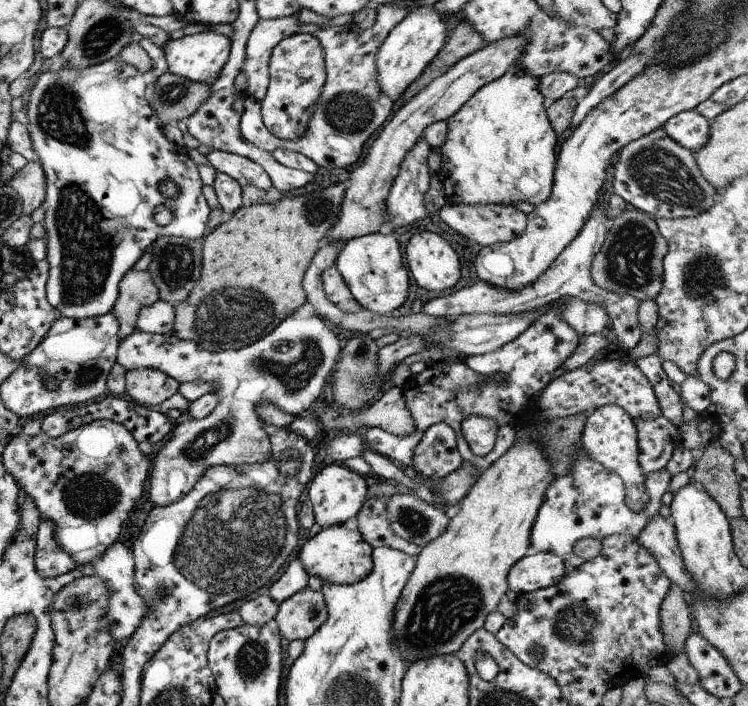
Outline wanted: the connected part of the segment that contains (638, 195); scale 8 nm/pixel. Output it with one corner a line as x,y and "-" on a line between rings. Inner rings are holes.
663,127
624,145
612,168
614,194
656,220
698,216
719,201
720,193
696,166
695,151
672,140

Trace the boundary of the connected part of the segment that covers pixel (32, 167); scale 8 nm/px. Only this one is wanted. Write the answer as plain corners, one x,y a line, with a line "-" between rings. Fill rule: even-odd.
38,160
27,162
6,185
10,185
22,198
23,214
31,215
46,198
46,176

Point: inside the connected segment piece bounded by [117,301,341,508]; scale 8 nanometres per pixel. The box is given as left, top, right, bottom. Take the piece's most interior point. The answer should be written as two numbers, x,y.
288,368

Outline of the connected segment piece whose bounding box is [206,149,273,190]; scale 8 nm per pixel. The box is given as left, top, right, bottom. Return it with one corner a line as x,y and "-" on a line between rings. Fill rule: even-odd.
216,149
207,154
206,158
217,172
226,173
240,186
256,186
262,190
270,190
273,187
266,170
250,158

